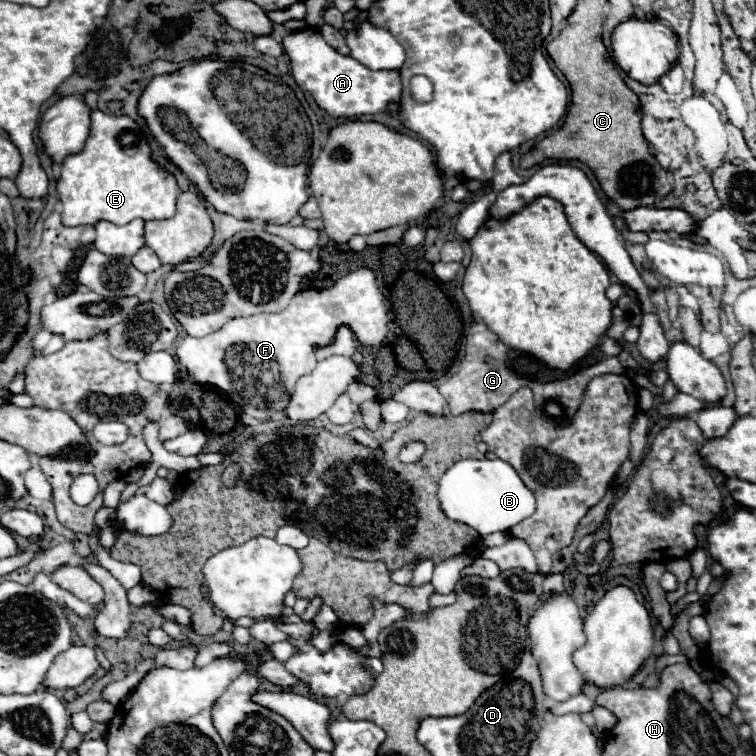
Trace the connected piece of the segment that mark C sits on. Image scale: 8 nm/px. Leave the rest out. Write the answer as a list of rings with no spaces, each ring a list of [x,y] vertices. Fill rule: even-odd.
[[[568,24],[558,38],[548,42],[546,46],[550,58],[566,76],[572,88],[572,104],[568,108],[564,124],[552,132],[550,136],[542,138],[528,154],[522,156],[520,166],[530,168],[534,164],[542,164],[544,160],[578,160],[584,162],[594,176],[598,178],[604,194],[614,200],[622,210],[632,210],[638,206],[654,206],[658,204],[670,190],[672,184],[668,180],[668,172],[658,164],[650,146],[642,134],[642,104],[640,98],[624,84],[620,78],[612,56],[608,54],[606,46],[602,44],[602,30],[598,28],[584,28],[582,24]]]

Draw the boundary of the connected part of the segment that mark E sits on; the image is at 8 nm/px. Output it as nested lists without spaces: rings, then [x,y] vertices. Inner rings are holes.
[[[92,110],[90,136],[84,150],[70,154],[62,162],[58,192],[62,200],[62,224],[82,226],[108,220],[112,224],[128,224],[134,218],[164,220],[174,216],[176,198],[180,194],[170,172],[152,160],[150,134],[128,116],[112,116]]]

